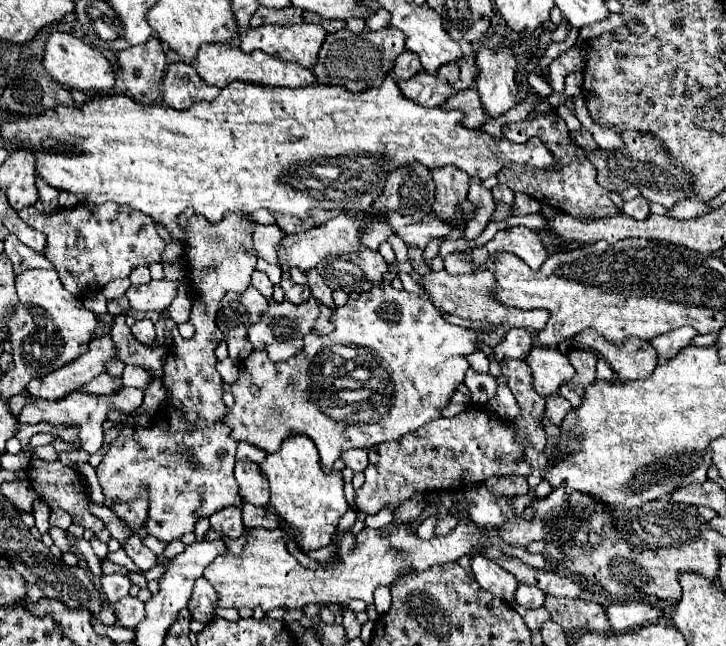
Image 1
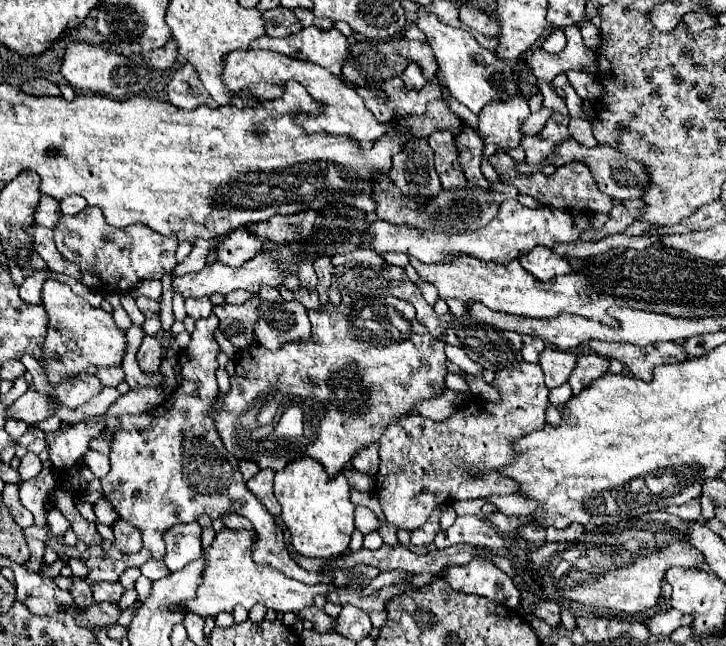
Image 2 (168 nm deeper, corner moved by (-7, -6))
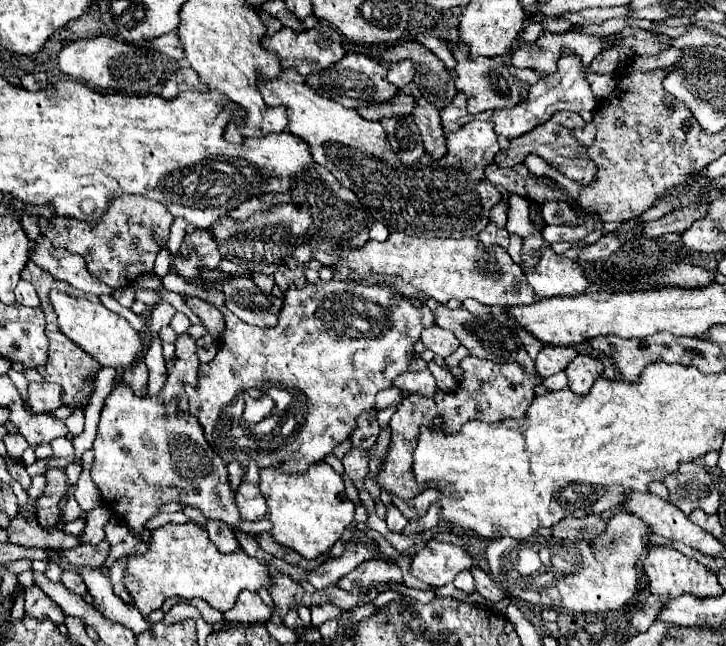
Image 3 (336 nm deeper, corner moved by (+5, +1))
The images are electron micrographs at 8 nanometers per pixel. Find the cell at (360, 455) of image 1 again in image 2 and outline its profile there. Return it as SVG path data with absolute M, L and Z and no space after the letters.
M370 443L368 447L362 447L362 449L356 451L356 455L352 457L352 467L358 469L360 473L376 475L378 465L380 465L380 455L378 455L378 451L380 451L378 443Z

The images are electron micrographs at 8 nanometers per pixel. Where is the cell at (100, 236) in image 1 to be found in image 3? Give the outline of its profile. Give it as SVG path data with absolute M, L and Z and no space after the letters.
M126 195L112 202L108 216L104 216L104 224L92 226L88 222L56 214L50 218L40 218L40 222L44 238L48 238L54 248L64 248L72 254L80 254L86 260L88 272L116 290L126 288L134 278L152 272L156 254L160 252L156 240L166 240L170 236L174 218L160 202L140 195Z

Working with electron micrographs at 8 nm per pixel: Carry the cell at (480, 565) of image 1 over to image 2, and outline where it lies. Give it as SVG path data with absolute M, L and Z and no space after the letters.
M474 557L464 565L450 565L438 577L448 581L456 591L482 595L512 609L520 605L520 593L514 581L488 559Z

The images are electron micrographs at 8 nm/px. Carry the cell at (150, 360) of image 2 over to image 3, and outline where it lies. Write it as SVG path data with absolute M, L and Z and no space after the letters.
M138 358L136 364L128 366L122 374L122 380L132 386L136 396L144 396L146 394L146 380L148 380L148 368L146 368L144 360Z

